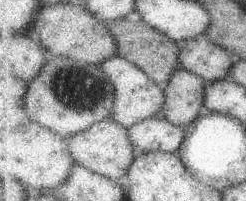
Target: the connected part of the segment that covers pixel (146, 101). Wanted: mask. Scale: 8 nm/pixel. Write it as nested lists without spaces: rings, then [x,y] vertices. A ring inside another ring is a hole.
[[[118,54],[100,65],[107,74],[110,74],[111,80],[115,83],[115,110],[112,116],[119,124],[131,129],[135,124],[162,113],[167,104],[166,89],[159,86],[146,70]]]

